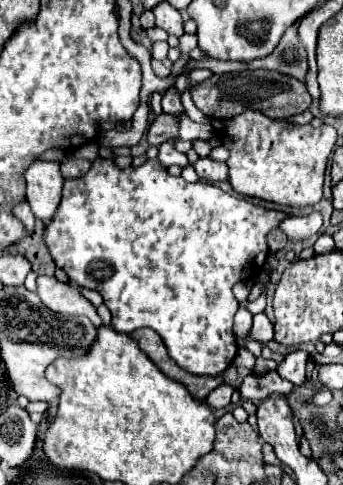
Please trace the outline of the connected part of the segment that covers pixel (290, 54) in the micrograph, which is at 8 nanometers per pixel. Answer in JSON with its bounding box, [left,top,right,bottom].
[246,21,308,81]

